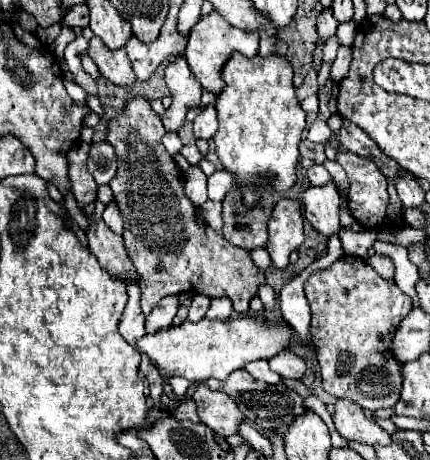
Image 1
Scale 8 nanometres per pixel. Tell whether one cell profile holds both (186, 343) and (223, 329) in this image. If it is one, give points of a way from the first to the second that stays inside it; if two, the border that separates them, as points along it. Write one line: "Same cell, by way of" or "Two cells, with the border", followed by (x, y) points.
Same cell, by way of (205, 338)

